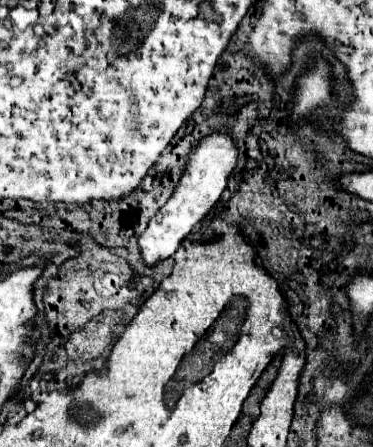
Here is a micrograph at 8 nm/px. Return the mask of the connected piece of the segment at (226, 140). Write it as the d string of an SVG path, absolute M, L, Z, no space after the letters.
M212 133L198 141L198 145L186 157L184 175L180 177L172 197L158 211L158 215L150 219L144 235L138 239L142 259L146 265L154 265L156 261L176 253L180 241L192 231L192 227L198 221L206 217L212 205L220 199L236 163L238 163L238 147L236 147L236 139L230 133Z

